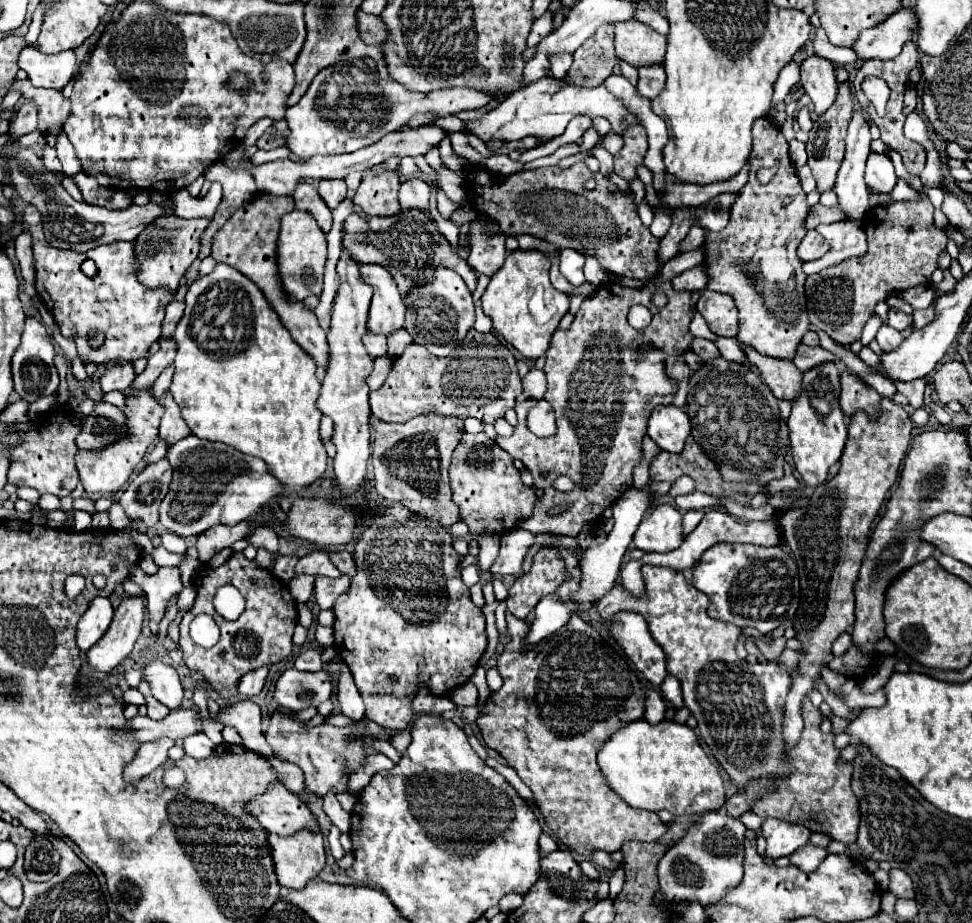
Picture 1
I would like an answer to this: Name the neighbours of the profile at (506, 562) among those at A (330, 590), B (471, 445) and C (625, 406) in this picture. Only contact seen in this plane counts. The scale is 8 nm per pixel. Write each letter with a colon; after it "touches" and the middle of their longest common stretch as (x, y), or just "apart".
A: apart
B: touches (508, 532)
C: touches (526, 530)

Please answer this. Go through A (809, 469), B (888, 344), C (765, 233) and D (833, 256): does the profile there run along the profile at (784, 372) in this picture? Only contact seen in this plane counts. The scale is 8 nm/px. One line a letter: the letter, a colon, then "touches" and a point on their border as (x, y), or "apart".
A: touches (801, 388)
B: apart
C: touches (767, 355)
D: apart

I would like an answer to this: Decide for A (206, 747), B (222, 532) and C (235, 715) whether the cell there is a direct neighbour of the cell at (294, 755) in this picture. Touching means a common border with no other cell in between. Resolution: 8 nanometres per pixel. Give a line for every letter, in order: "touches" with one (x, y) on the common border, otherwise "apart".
A: apart
B: apart
C: touches (267, 743)

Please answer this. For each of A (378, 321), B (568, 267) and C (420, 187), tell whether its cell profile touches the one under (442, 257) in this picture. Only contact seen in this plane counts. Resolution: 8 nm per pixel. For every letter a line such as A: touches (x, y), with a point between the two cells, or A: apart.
A: touches (389, 272)
B: apart
C: touches (419, 211)

